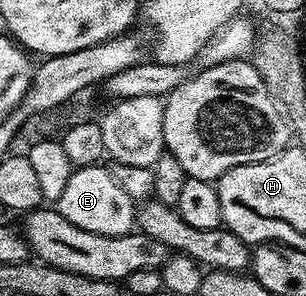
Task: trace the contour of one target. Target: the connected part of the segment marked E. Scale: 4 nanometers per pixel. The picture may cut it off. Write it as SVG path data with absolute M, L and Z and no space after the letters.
M104 164L73 169L66 189L62 191L62 196L58 196L54 208L62 216L66 216L70 224L78 224L78 228L86 228L86 232L98 232L102 236L133 233L137 212L132 198L122 192L111 169Z

